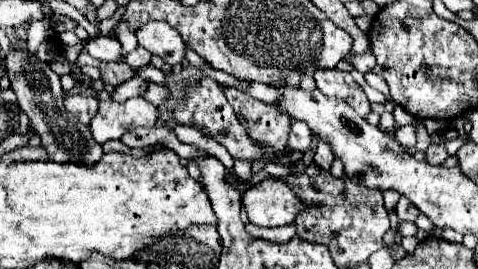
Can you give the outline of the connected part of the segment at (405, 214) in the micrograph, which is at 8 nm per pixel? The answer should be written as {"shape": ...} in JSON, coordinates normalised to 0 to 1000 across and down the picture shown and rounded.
{"shape":[[[841,729],[837,743],[833,743],[833,766],[828,766],[828,781],[833,781],[833,818],[841,825],[841,818],[854,818],[854,825],[866,825],[870,810],[874,810],[874,773],[849,736],[849,729]]]}

